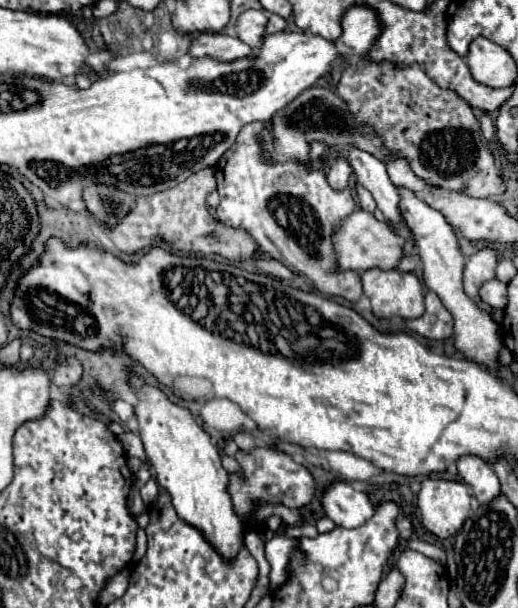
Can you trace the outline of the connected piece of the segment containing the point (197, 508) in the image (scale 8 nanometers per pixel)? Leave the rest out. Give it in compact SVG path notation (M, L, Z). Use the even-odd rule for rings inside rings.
M132 378L132 384L138 396L136 418L140 424L140 438L146 456L156 470L158 484L170 492L178 518L200 530L206 542L226 562L232 562L238 550L244 546L244 520L234 510L228 492L230 474L222 466L218 448L192 420L192 414L186 408L172 404L162 390L148 386L138 378Z

